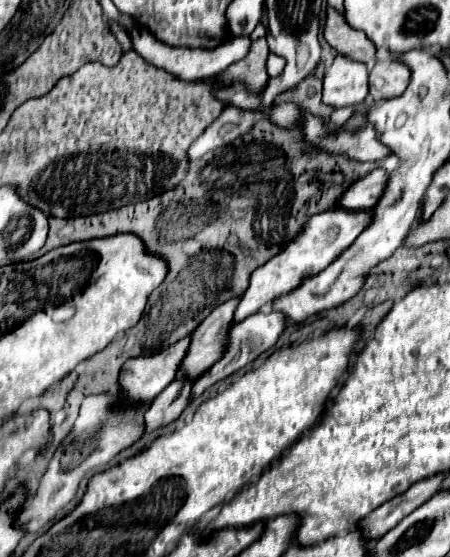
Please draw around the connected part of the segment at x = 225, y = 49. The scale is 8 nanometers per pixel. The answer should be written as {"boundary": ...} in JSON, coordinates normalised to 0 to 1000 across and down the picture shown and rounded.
{"boundary":[[[296,47],[287,50],[287,61],[296,68],[296,90],[309,93],[322,108],[331,108],[336,115],[349,115],[353,122],[367,122],[380,133],[393,133],[407,144],[438,144],[438,140],[464,140],[478,136],[478,129],[496,129],[509,115],[536,108],[558,79],[553,65],[513,65],[504,68],[496,79],[460,90],[460,86],[384,86],[371,83],[362,75],[353,75],[331,50],[322,47]]]}

